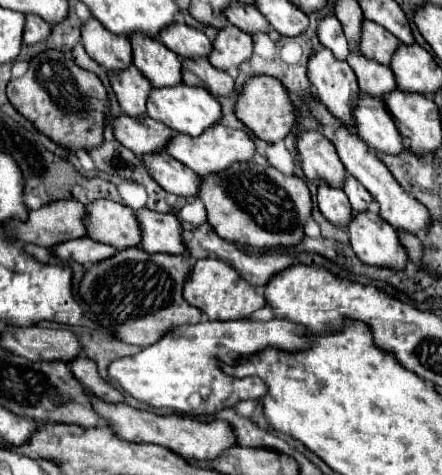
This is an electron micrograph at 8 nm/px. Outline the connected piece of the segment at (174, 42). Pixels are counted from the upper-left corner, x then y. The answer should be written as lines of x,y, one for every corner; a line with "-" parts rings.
174,22
174,26
166,26
166,30
158,34
158,38
182,58
208,56
212,50
212,42
208,40
208,36
184,22

